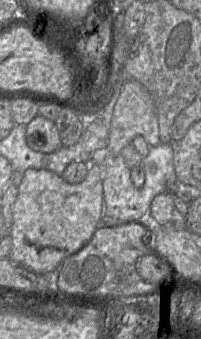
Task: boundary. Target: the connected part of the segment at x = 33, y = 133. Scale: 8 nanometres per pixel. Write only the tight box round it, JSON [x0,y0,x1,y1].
[26,114,62,153]

